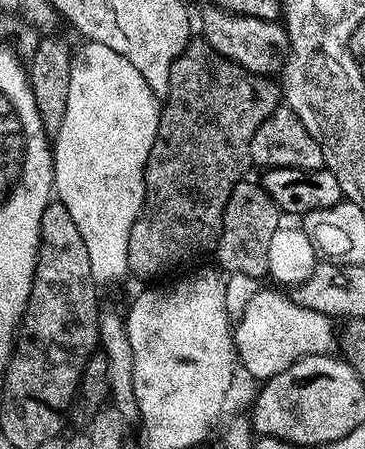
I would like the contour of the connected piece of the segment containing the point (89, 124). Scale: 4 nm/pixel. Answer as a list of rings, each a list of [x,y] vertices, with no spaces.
[[[87,42],[85,46],[86,48],[79,55],[77,52],[76,58],[73,60],[68,81],[68,101],[64,109],[64,121],[60,121],[58,130],[52,139],[54,152],[53,194],[56,196],[57,202],[62,203],[64,209],[68,209],[72,221],[76,221],[76,229],[80,229],[80,237],[84,237],[84,245],[88,249],[92,277],[95,284],[103,285],[102,283],[112,283],[116,279],[127,278],[130,269],[128,265],[128,237],[132,233],[132,225],[136,221],[136,217],[142,211],[142,202],[146,196],[146,162],[148,161],[148,153],[152,149],[152,141],[156,141],[156,129],[162,116],[162,108],[159,96],[152,93],[148,81],[144,81],[140,77],[140,69],[136,69],[136,65],[132,65],[132,61],[128,61],[128,57],[116,53],[116,49],[108,49],[108,45]]]

